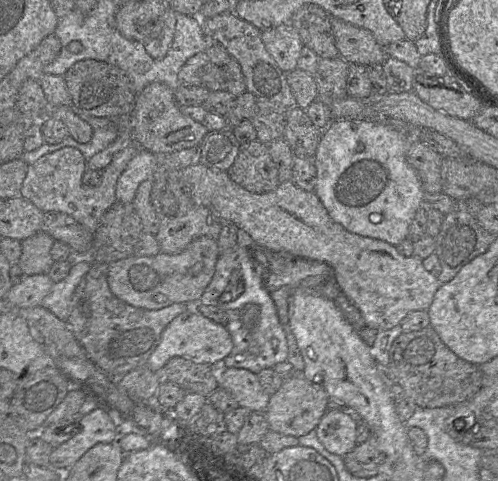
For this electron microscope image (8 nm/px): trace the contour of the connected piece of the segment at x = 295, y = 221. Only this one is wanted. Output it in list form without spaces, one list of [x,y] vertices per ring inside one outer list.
[[[202,163],[180,170],[160,170],[159,164],[156,178],[177,178],[195,204],[209,208],[223,221],[236,224],[242,232],[242,241],[251,241],[251,246],[263,248],[272,257],[327,263],[333,269],[342,293],[356,306],[367,326],[376,331],[399,325],[410,312],[427,311],[441,285],[438,278],[423,267],[423,260],[414,255],[404,257],[395,246],[383,240],[349,232],[330,217],[315,192],[301,189],[291,180],[280,183],[272,191],[257,194],[234,182],[228,172],[209,168]]]

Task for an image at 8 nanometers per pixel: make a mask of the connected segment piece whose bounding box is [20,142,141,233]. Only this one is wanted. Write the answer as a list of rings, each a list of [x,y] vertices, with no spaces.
[[[134,142],[118,152],[111,163],[102,170],[102,180],[95,187],[87,187],[82,178],[86,171],[87,160],[74,147],[65,147],[46,154],[28,166],[27,174],[20,190],[20,196],[32,202],[44,213],[59,212],[72,216],[89,232],[95,233],[103,215],[116,202],[116,185],[128,163],[138,152]]]

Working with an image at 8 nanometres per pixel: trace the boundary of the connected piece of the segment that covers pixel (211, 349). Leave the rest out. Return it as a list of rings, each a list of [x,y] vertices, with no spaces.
[[[191,307],[167,325],[160,343],[150,355],[146,365],[154,372],[161,372],[165,364],[173,357],[184,357],[193,362],[219,366],[230,354],[232,348],[233,341],[227,328],[205,317],[195,307]]]

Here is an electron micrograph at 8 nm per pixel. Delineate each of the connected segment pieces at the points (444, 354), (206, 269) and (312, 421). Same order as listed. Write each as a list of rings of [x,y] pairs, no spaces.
[[[428,327],[412,332],[402,332],[389,350],[386,368],[391,382],[399,384],[418,407],[438,408],[453,406],[471,399],[481,388],[482,373],[478,367],[454,354]]]
[[[201,236],[179,253],[132,255],[114,261],[108,264],[107,282],[118,299],[141,309],[158,310],[173,303],[197,304],[214,275],[218,257],[216,239]]]
[[[297,373],[285,378],[280,388],[270,395],[269,403],[263,413],[269,430],[299,438],[316,429],[328,410],[329,400],[327,392],[321,385],[311,382],[301,373]]]

